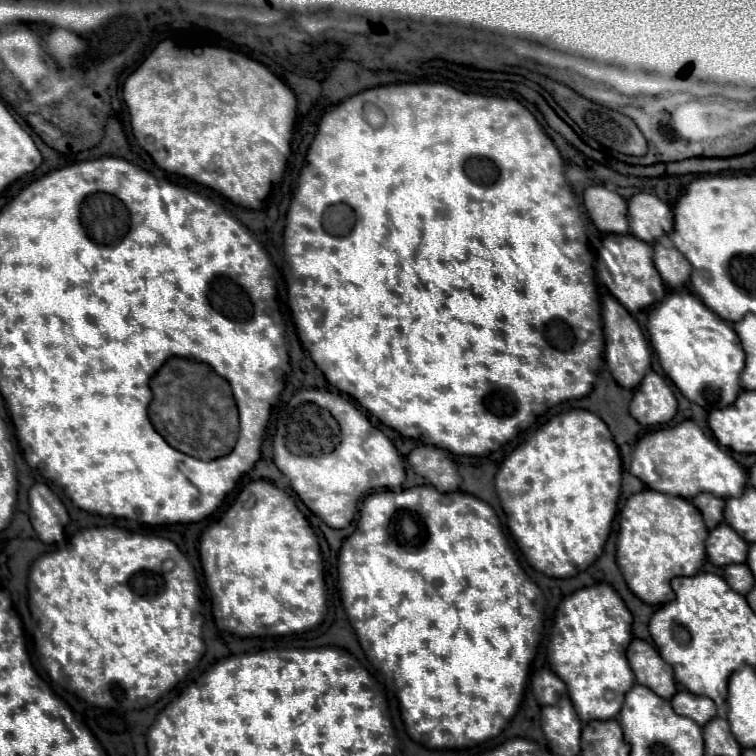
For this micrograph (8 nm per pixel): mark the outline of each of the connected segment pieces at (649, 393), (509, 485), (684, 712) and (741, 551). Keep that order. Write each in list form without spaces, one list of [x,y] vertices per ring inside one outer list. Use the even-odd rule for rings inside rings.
[[[651,370],[635,388],[629,412],[643,426],[665,424],[675,416],[677,400],[667,382],[657,372]]]
[[[569,409],[553,416],[505,458],[495,474],[495,488],[507,514],[509,530],[535,570],[553,578],[571,578],[601,556],[617,510],[623,474],[621,459],[620,446],[607,424],[584,409]]]
[[[677,692],[675,698],[671,698],[671,706],[677,714],[691,718],[699,726],[705,726],[717,714],[717,706],[711,698],[695,696],[691,692]]]
[[[721,522],[715,526],[715,530],[709,532],[709,538],[705,542],[707,558],[715,566],[727,566],[727,564],[743,564],[747,560],[749,544],[727,526],[727,522]]]

